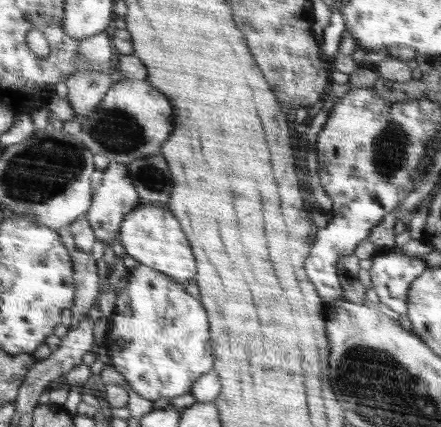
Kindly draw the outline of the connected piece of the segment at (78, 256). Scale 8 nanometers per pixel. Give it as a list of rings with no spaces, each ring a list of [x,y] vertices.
[[[80,249],[72,253],[73,267],[76,271],[77,297],[71,310],[71,324],[68,330],[82,324],[82,317],[92,308],[97,308],[100,295],[100,274],[97,261],[92,253]]]

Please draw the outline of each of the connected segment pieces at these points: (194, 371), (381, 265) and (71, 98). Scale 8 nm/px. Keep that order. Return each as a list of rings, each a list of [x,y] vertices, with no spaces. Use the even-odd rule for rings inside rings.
[[[139,263],[130,269],[127,281],[126,288],[116,298],[115,311],[102,343],[106,345],[111,365],[124,376],[128,386],[146,400],[171,399],[188,393],[192,384],[212,370],[214,364],[206,309],[200,300],[186,292],[185,284],[176,283],[171,276],[154,267]]]
[[[394,245],[391,248],[380,250],[372,259],[372,267],[368,270],[372,279],[372,290],[376,291],[379,302],[386,304],[388,308],[400,314],[407,314],[408,292],[412,282],[422,274],[425,269],[423,258],[410,256],[404,253],[400,247]]]
[[[77,72],[66,78],[68,87],[66,99],[74,109],[77,118],[92,114],[104,95],[113,85],[110,74],[104,72]]]

